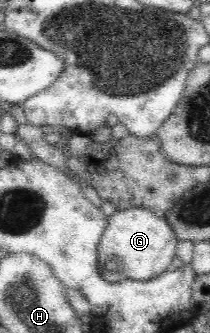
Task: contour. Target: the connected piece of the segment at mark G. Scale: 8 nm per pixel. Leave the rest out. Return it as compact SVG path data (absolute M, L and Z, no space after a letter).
M148 208L118 210L108 217L106 229L97 247L97 265L106 282L152 280L167 270L176 253L177 239L164 217L155 216Z

